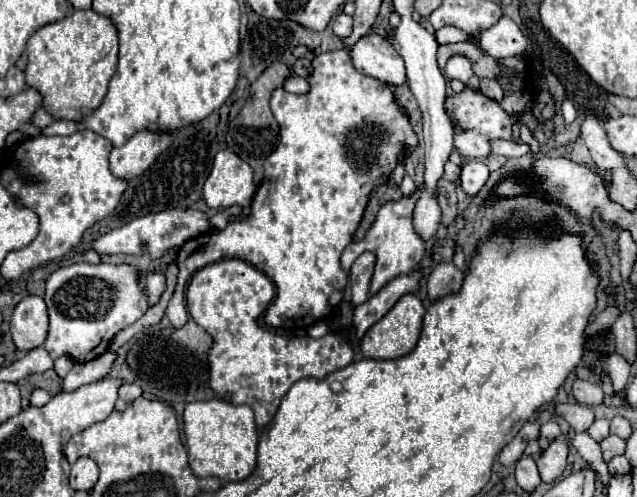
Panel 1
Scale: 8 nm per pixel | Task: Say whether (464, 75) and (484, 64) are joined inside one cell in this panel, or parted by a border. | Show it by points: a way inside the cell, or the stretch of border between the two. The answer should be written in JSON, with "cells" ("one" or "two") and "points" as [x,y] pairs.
{"cells":"two","points":[[442,72],[445,70],[447,61],[451,57],[463,56],[469,59],[469,61],[471,62],[474,74]]}

